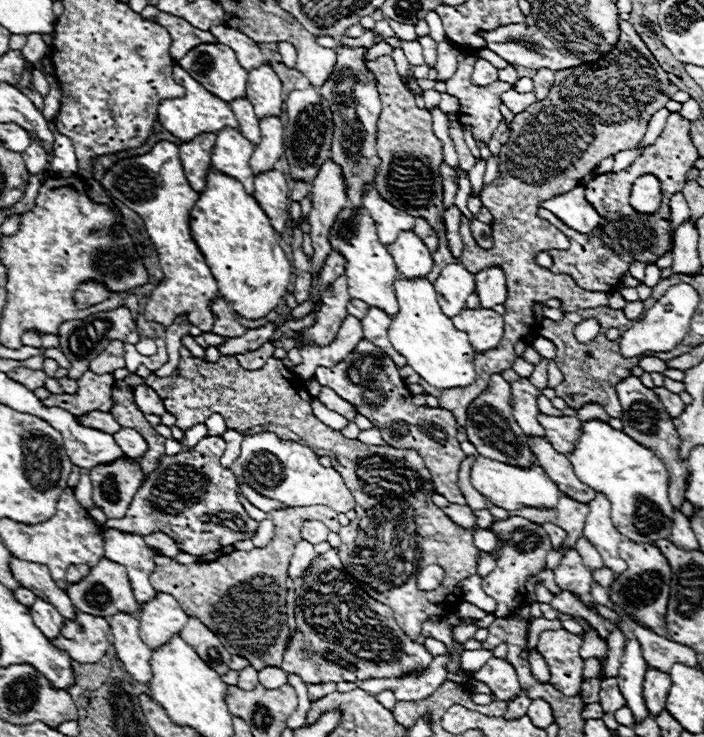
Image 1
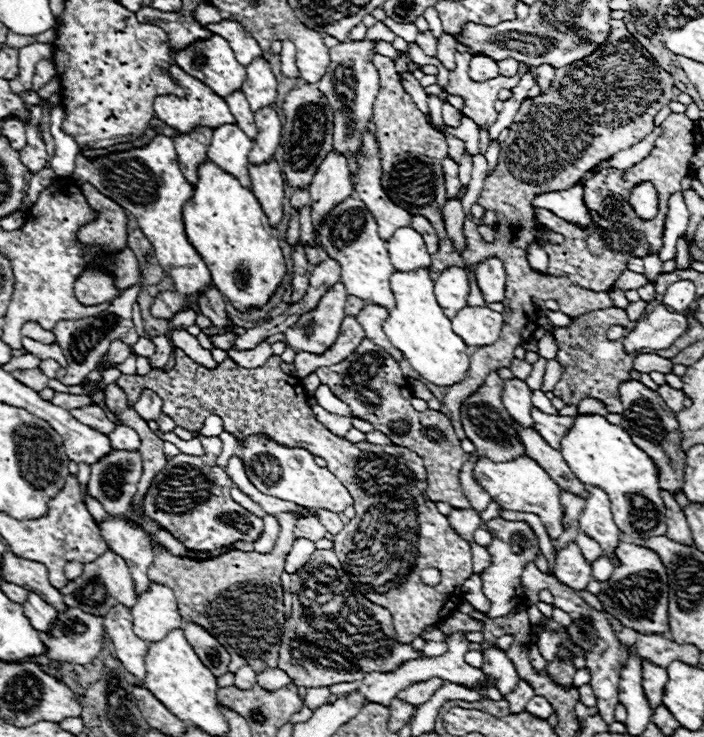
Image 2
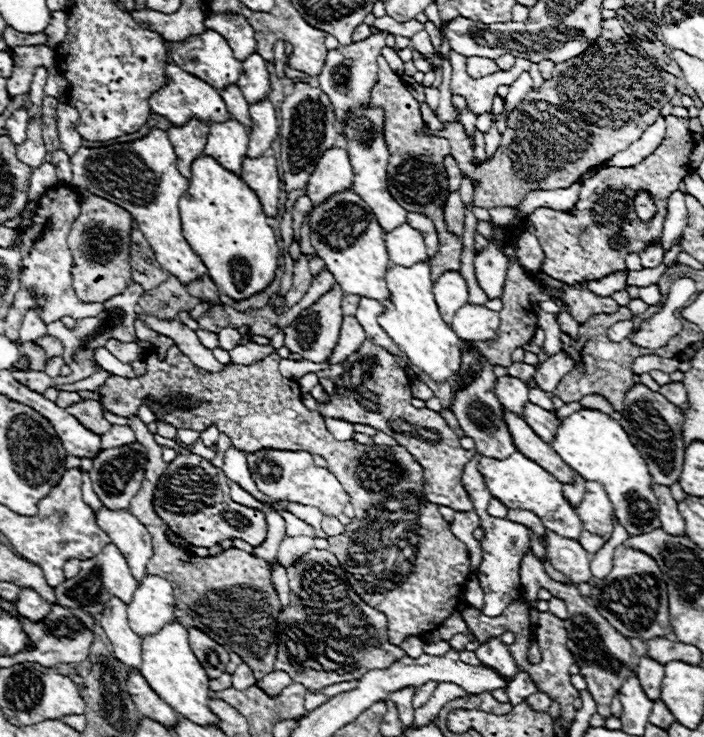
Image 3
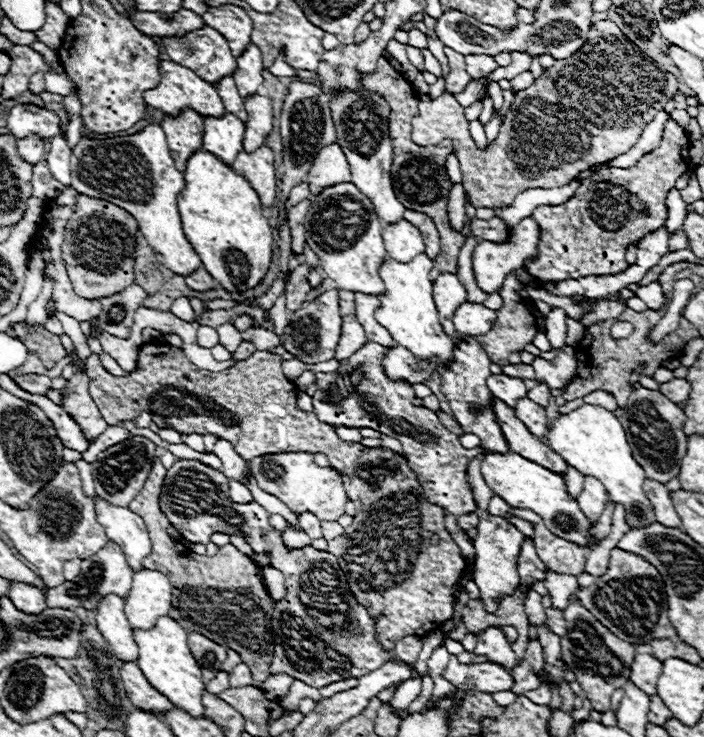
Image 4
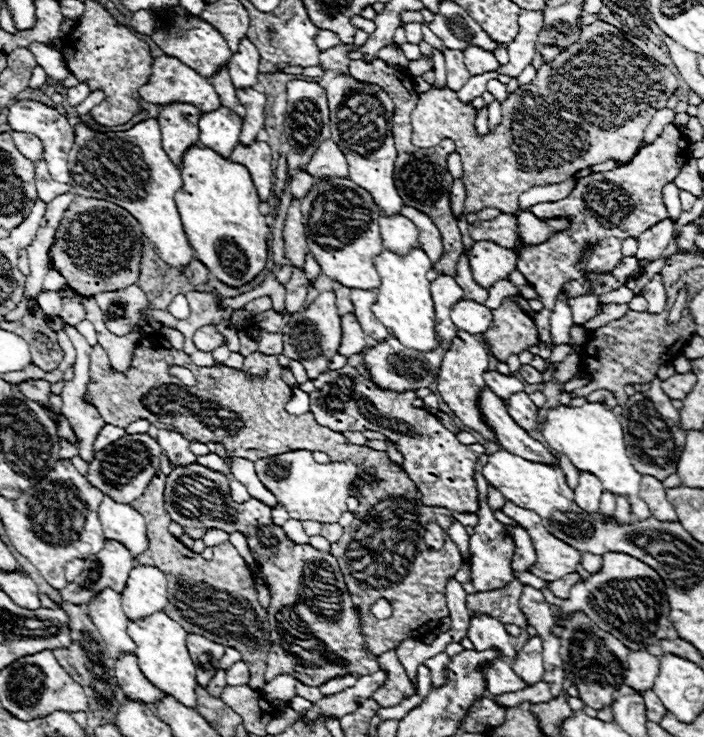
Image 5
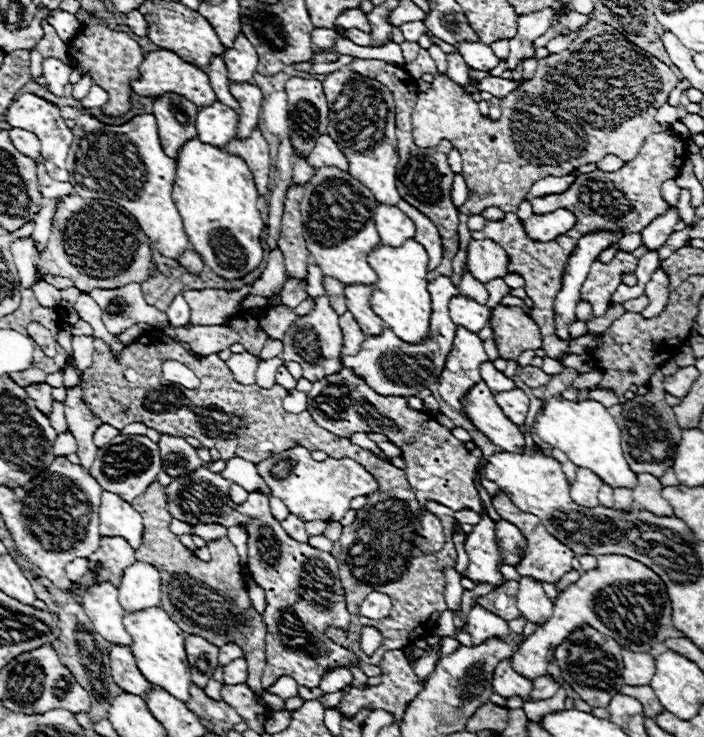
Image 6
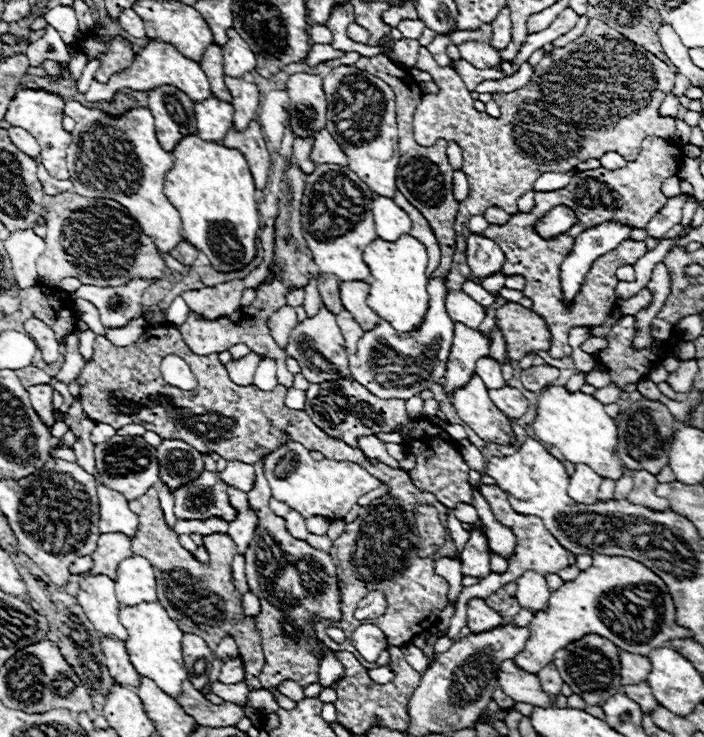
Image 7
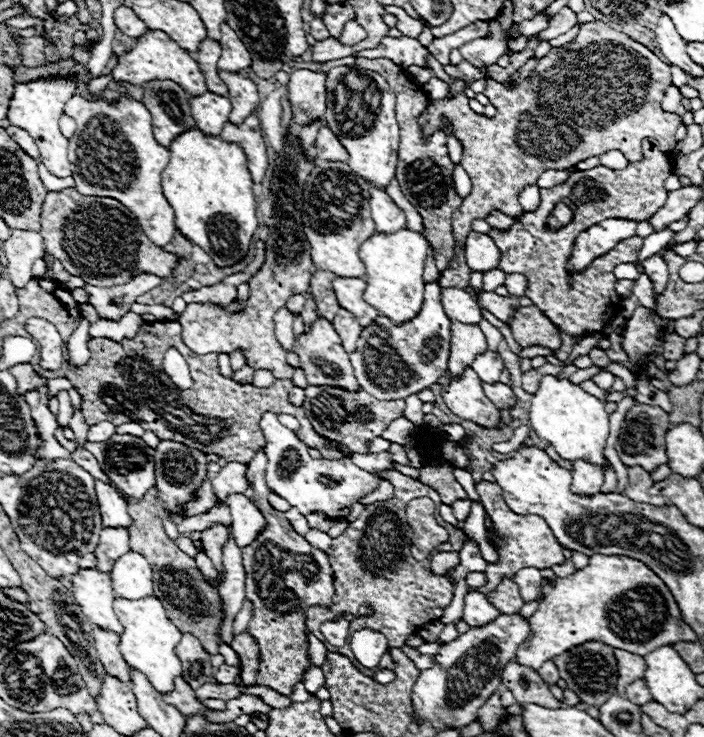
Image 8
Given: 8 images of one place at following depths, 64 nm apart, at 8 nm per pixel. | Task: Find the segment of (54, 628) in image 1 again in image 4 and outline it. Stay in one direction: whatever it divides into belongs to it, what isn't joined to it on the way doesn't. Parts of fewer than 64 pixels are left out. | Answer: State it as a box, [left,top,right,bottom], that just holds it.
[10,582,46,614]

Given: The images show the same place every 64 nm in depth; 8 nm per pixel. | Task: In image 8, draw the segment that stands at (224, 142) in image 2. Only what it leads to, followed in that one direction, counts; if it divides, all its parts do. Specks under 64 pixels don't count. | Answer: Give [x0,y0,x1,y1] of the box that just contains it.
[188,92,230,136]

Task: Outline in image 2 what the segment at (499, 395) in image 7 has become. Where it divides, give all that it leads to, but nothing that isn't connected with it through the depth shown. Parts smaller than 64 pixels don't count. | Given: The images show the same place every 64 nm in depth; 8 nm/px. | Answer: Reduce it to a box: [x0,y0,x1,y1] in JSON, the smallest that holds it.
[530,406,572,448]

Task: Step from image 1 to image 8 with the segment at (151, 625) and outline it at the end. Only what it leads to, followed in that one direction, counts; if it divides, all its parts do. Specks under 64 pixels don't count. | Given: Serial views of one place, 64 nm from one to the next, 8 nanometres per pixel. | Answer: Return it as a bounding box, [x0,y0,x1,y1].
[110,552,152,598]

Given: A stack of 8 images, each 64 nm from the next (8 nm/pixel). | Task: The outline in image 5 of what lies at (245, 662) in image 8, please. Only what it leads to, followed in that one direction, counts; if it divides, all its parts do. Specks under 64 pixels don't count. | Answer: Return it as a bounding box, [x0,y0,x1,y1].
[130,472,270,690]

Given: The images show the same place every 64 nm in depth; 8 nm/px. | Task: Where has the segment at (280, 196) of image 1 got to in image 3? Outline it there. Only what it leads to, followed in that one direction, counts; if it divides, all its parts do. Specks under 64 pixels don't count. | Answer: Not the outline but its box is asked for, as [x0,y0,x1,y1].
[242,154,282,216]

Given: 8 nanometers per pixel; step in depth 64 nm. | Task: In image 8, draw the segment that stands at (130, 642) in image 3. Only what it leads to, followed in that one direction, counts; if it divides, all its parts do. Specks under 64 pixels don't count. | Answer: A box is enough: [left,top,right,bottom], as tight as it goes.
[72,568,122,634]

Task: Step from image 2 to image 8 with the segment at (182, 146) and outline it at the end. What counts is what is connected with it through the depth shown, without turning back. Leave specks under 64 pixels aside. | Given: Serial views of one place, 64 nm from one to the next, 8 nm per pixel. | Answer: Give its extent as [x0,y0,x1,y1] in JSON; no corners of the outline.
[144,80,194,146]

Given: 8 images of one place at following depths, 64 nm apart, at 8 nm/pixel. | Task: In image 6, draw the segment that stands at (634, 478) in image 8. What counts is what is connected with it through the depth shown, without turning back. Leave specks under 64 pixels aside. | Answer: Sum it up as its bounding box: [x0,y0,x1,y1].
[632,472,674,516]

